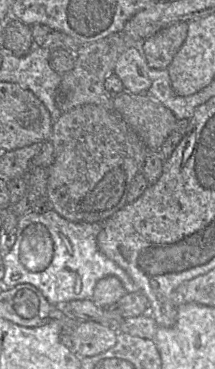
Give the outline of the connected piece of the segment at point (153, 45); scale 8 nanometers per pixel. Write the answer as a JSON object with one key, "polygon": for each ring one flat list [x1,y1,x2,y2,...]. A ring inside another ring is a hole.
{"polygon":[[175,22,140,43,149,68,166,69,184,43,188,22]]}

